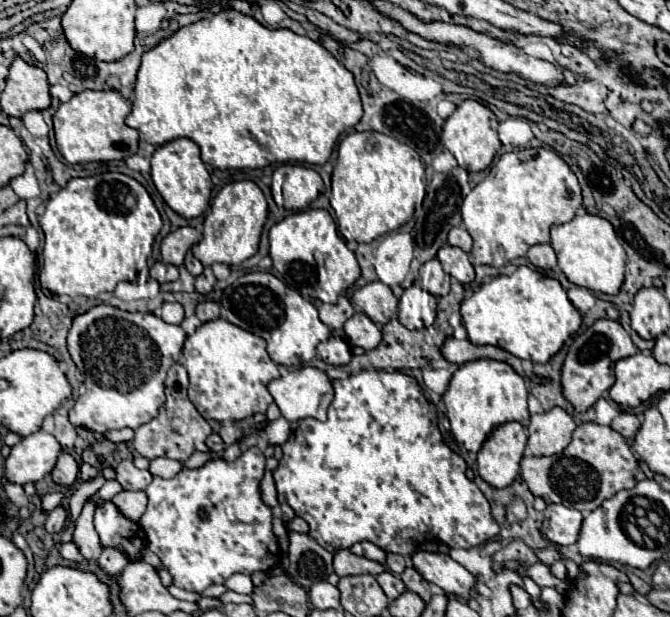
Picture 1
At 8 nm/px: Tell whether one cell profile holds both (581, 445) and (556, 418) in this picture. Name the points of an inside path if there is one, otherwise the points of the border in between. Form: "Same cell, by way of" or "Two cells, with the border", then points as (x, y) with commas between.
Two cells, with the border (528, 453), (537, 457), (560, 455), (571, 442), (572, 432), (574, 432), (577, 426)

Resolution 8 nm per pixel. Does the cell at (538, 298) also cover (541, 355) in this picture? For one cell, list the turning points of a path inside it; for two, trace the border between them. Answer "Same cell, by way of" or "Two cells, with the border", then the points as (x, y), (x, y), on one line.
Same cell, by way of (544, 339)

